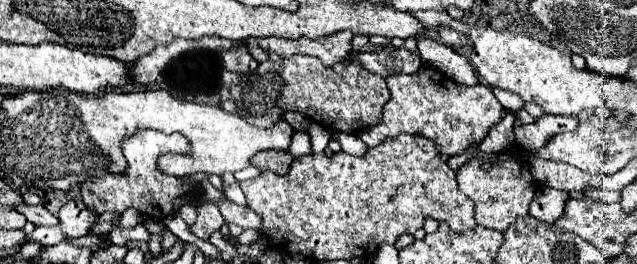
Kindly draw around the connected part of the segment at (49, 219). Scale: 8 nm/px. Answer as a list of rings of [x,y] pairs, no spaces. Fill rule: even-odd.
[[[20,205],[16,209],[34,225],[56,225],[56,217],[42,205]]]

